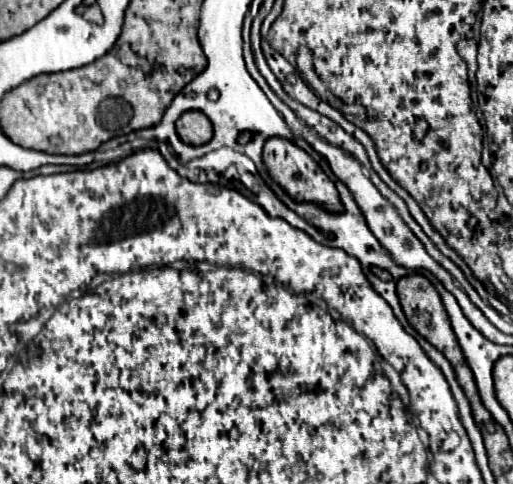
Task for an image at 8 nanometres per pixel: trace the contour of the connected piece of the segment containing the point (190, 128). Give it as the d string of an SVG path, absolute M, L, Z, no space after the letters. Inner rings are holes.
M187 110L177 120L177 134L185 144L201 146L213 138L213 124L203 112Z

